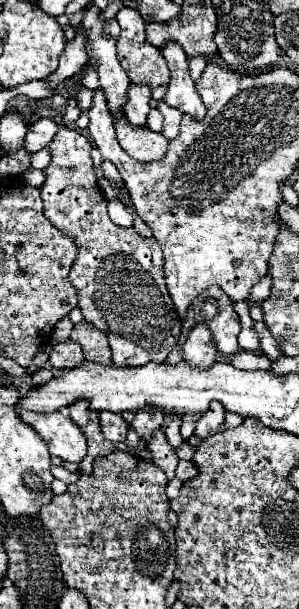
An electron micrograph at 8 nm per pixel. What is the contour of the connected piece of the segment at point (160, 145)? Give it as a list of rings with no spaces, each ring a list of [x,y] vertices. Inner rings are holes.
[[[117,117],[117,141],[137,161],[159,161],[167,153],[169,141],[161,133],[153,133],[149,127],[133,127],[125,117]]]

